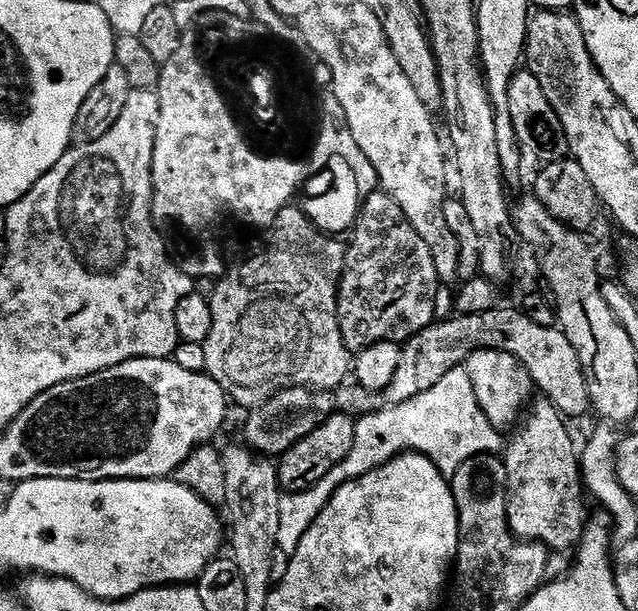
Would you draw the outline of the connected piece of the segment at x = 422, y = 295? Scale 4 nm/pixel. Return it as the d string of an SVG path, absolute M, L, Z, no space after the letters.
M386 191L370 193L361 203L351 236L338 290L338 326L348 351L355 354L382 342L403 342L433 323L434 298L442 287L438 266L434 266L430 246L402 214L402 206Z

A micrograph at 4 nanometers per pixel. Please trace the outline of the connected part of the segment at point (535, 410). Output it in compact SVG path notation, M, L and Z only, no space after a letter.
M543 398L537 399L537 404L533 403L527 409L526 415L519 421L518 427L511 433L512 441L507 441L506 447L502 452L502 459L506 466L506 478L508 479L508 525L512 531L513 536L522 540L534 540L537 544L544 544L552 552L571 553L573 549L579 545L584 538L584 529L586 527L586 515L584 516L584 496L586 500L586 489L584 486L584 478L580 471L580 456L578 455L578 444L572 441L572 436L568 433L565 417L560 415L554 405Z

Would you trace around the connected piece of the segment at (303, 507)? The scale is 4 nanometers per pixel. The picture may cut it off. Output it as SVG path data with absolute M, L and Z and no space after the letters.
M464 366L450 370L438 386L426 390L426 394L418 394L418 398L410 398L410 402L393 404L383 408L380 412L372 412L369 416L362 416L356 420L354 430L354 446L350 446L350 454L326 474L314 486L301 492L284 492L278 506L278 542L276 547L286 553L298 550L298 542L306 530L322 514L326 502L334 498L334 494L346 482L362 478L362 474L370 474L370 470L378 470L386 462L390 462L403 452L421 452L426 458L438 466L443 476L451 478L466 462L475 456L487 456L501 451L501 433L491 425L490 419L482 412L482 408L475 398L473 383Z

